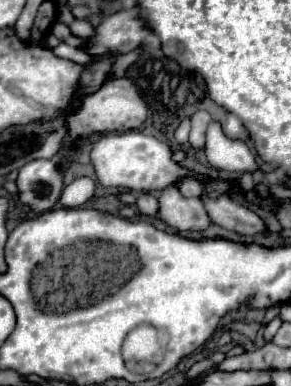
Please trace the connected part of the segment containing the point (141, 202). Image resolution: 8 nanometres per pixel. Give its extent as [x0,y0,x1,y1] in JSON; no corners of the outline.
[135,193,157,215]

